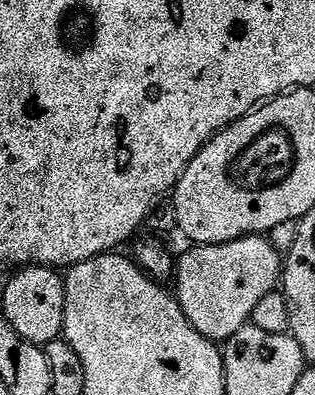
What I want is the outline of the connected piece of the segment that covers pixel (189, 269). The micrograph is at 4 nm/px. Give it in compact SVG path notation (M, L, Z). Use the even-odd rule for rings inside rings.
M265 235L245 236L227 244L204 244L191 249L191 252L179 255L176 260L177 302L188 322L196 331L204 334L204 338L227 342L242 327L251 323L256 306L263 300L264 294L279 287L284 267L283 253L277 252Z

